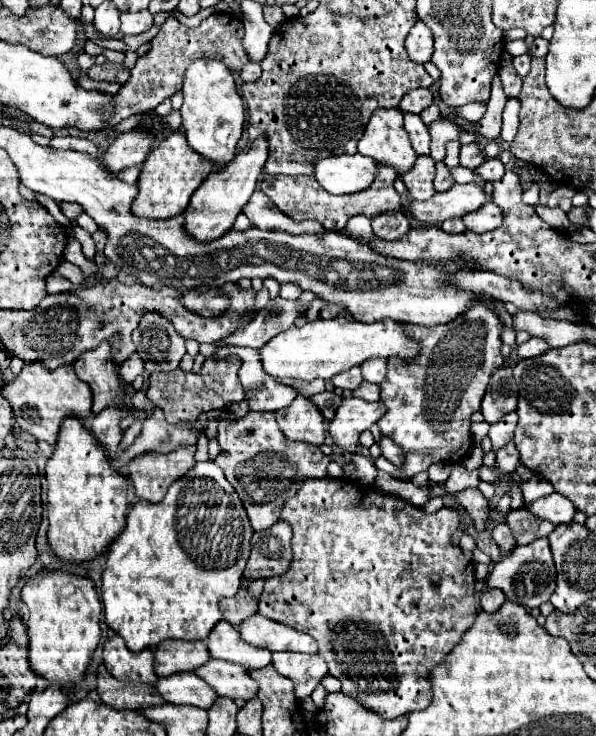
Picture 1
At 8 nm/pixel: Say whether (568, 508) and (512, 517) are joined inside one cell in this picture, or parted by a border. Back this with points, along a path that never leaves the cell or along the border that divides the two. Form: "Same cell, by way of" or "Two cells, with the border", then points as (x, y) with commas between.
Two cells, with the border (526, 506), (527, 510), (531, 511), (531, 514), (538, 516), (541, 520), (548, 520), (556, 527)

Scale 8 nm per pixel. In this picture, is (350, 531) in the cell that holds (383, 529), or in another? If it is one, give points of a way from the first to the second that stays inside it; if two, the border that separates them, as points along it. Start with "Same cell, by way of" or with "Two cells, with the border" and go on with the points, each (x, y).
Same cell, by way of (368, 536)

